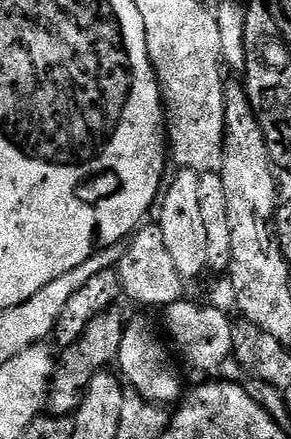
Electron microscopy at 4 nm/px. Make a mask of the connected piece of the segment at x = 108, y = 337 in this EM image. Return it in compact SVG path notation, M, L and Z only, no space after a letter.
M119 308L101 312L93 316L93 320L89 320L89 328L81 332L78 340L65 347L62 351L63 355L61 353L58 355L55 372L51 376L51 386L47 390L45 410L48 415L56 418L74 415L79 405L83 403L83 394L89 388L93 376L104 373L110 367L107 365L110 362L112 365L118 359L124 325L125 317L123 318Z

